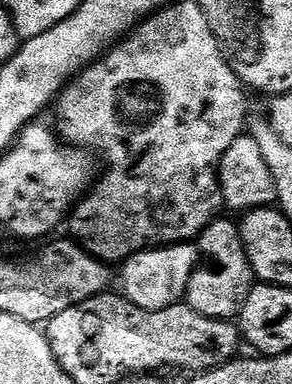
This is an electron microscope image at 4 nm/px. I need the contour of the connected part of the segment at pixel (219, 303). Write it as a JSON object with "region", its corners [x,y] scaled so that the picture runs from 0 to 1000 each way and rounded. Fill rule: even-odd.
{"region":[[[740,565],[726,570],[719,586],[695,599],[695,609],[675,625],[688,672],[668,698],[668,708],[654,714],[654,729],[640,745],[634,789],[637,797],[658,799],[664,810],[688,815],[702,826],[791,836],[829,813],[832,789],[853,773],[866,745],[866,708],[860,682],[846,667],[846,651],[832,635],[832,607],[822,583],[808,573],[801,581],[791,570],[764,568]]]}

